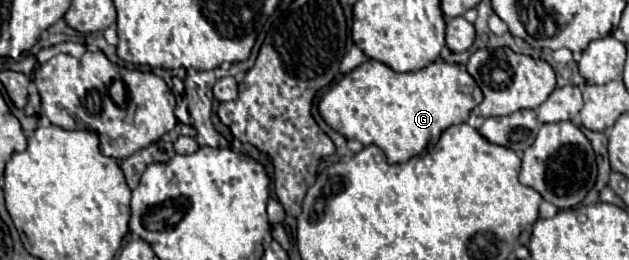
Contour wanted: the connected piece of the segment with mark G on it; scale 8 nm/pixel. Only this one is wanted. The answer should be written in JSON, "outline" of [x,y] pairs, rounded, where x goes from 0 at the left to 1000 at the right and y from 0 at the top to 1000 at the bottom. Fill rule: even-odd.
{"outline":[[[583,231],[568,254],[561,277],[548,285],[507,392],[507,431],[514,462],[545,515],[552,538],[571,538],[580,562],[603,562],[622,631],[647,623],[650,608],[669,592],[682,562],[692,562],[704,515],[720,477],[742,469],[749,423],[768,385],[768,354],[758,315],[749,300],[742,269],[733,269],[727,246],[711,246],[704,231],[692,231],[688,246],[663,269],[634,285],[599,231]]]}

